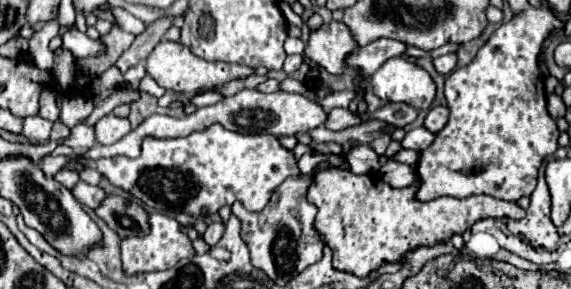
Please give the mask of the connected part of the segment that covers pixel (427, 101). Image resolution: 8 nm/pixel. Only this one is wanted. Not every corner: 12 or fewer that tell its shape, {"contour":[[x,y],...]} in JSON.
{"contour":[[402,56],[382,64],[372,90],[384,102],[428,110],[432,76]]}

